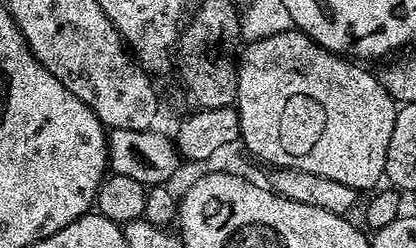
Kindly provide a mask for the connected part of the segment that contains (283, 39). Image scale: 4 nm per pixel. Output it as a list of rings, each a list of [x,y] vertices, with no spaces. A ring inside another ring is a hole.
[[[298,29],[253,39],[246,46],[243,56],[237,59],[235,99],[241,121],[242,146],[247,146],[261,162],[272,163],[270,166],[275,169],[305,169],[305,173],[341,181],[341,185],[354,187],[360,193],[378,188],[379,179],[381,183],[387,169],[389,137],[393,137],[397,110],[397,102],[380,85],[378,78],[363,68],[366,66],[326,51]]]

